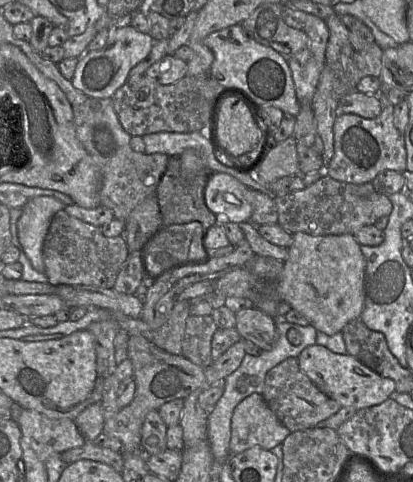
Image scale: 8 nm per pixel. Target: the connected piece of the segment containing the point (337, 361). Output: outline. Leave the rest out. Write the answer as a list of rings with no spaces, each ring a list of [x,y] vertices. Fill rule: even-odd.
[[[313,344],[297,357],[300,370],[327,396],[341,406],[363,409],[379,405],[395,392],[395,382],[374,372],[349,354],[337,354],[328,348]]]

